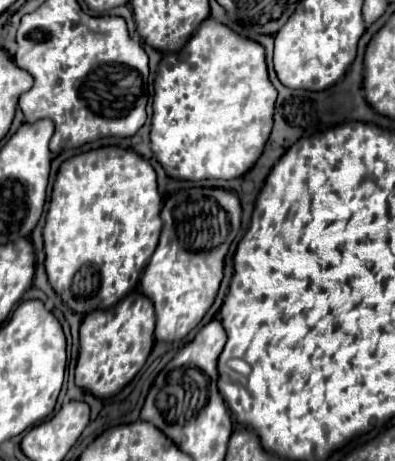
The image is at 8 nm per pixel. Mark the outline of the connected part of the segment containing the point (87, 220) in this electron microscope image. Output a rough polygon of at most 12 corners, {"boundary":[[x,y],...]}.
{"boundary":[[115,145],[59,167],[45,269],[77,313],[139,281],[153,167]]}

